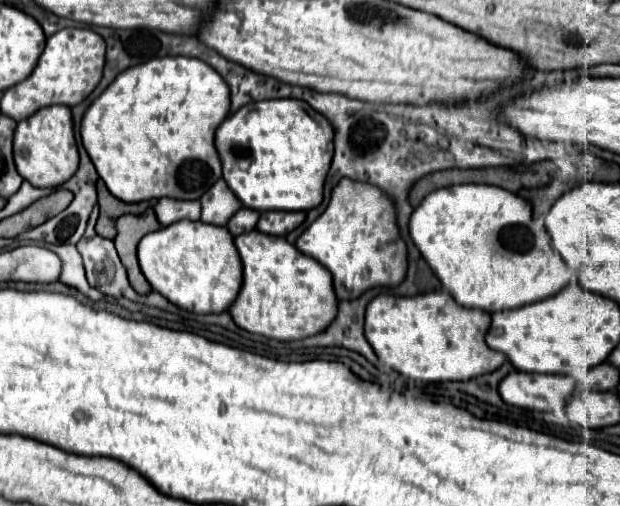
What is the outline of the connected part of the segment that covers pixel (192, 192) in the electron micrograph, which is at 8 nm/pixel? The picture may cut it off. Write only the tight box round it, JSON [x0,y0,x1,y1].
[80,56,230,202]

